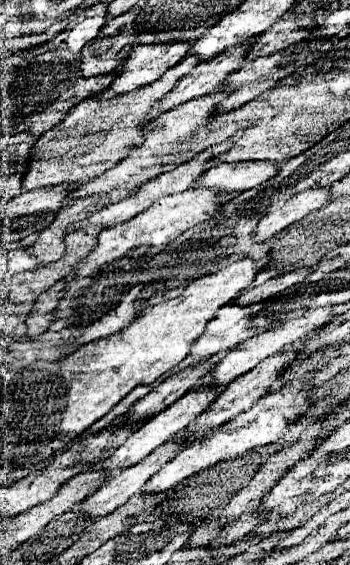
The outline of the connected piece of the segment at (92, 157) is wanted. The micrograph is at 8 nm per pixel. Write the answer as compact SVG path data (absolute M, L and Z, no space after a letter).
M186 56L178 66L172 66L158 82L148 84L144 88L118 94L108 102L98 102L94 98L78 102L60 124L52 130L44 132L36 144L32 146L28 170L22 178L22 192L30 192L34 188L50 188L50 186L70 186L72 182L84 184L94 176L94 166L100 162L114 164L128 156L130 148L142 142L142 126L150 122L146 118L148 110L160 100L166 92L170 92L178 78L188 74L192 66L198 64L198 58Z

